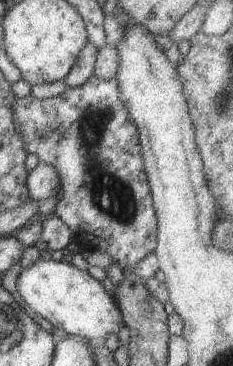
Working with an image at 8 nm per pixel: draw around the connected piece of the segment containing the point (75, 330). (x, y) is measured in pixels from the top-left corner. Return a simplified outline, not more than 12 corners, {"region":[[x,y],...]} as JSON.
{"region":[[70,263],[16,277],[28,312],[72,337],[124,325],[115,296]]}

